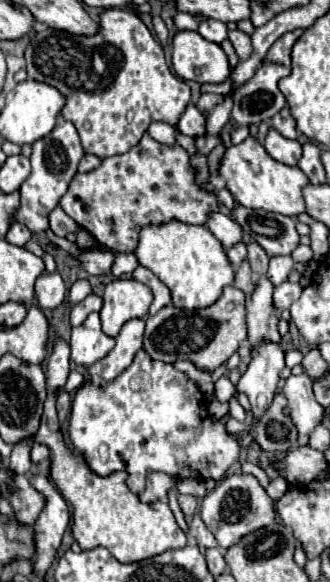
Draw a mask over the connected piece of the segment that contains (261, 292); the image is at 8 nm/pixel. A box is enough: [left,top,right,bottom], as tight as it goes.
[246,278,280,344]

